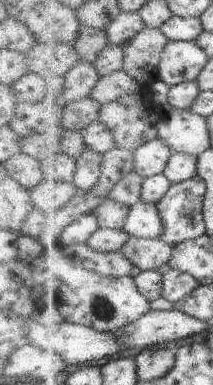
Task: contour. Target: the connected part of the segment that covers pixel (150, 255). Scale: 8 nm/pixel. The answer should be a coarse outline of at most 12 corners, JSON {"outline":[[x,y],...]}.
{"outline":[[130,236],[123,254],[142,271],[167,269],[174,245]]}

